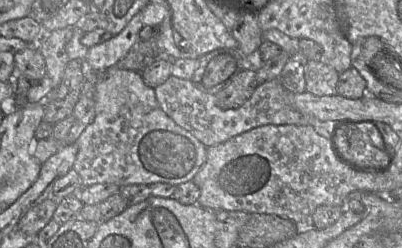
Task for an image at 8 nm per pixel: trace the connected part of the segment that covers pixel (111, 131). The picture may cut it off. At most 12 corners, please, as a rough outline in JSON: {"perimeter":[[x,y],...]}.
{"perimeter":[[111,67],[77,139],[81,187],[191,181],[207,147]]}

